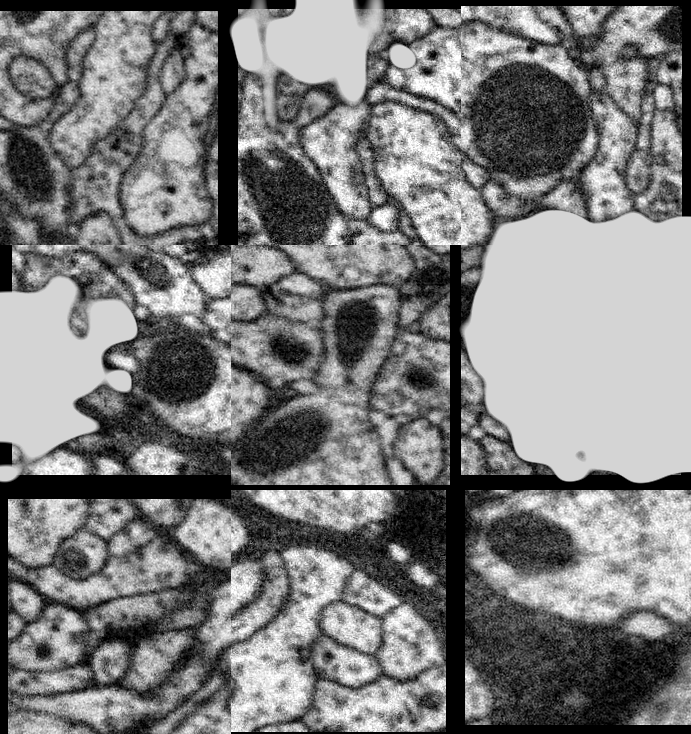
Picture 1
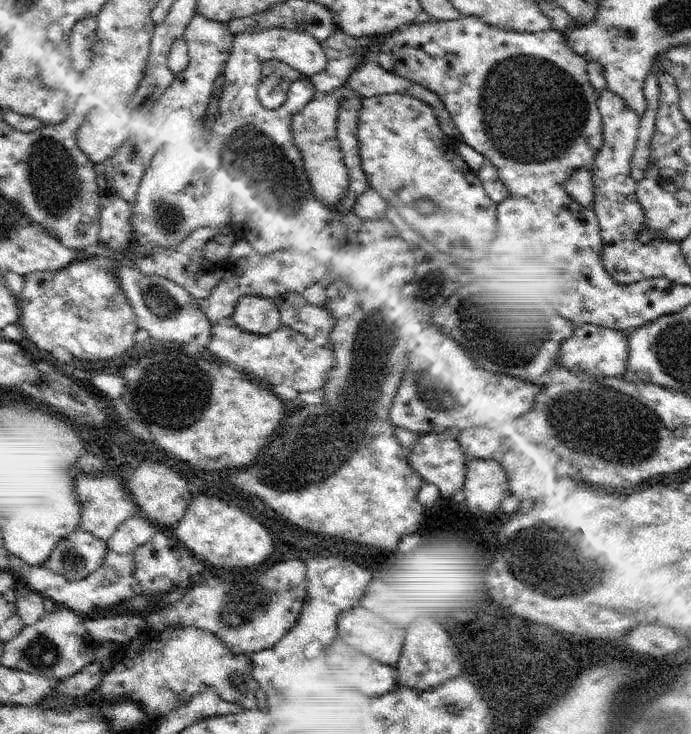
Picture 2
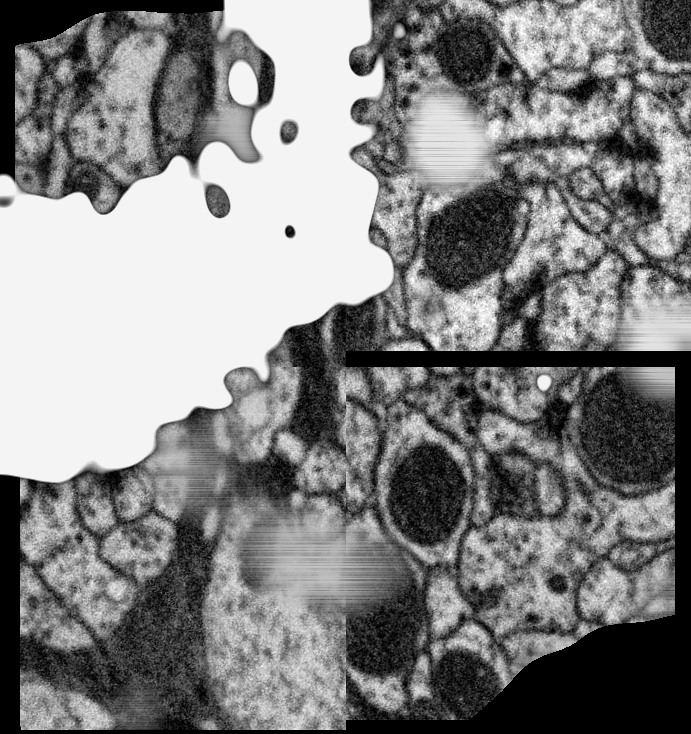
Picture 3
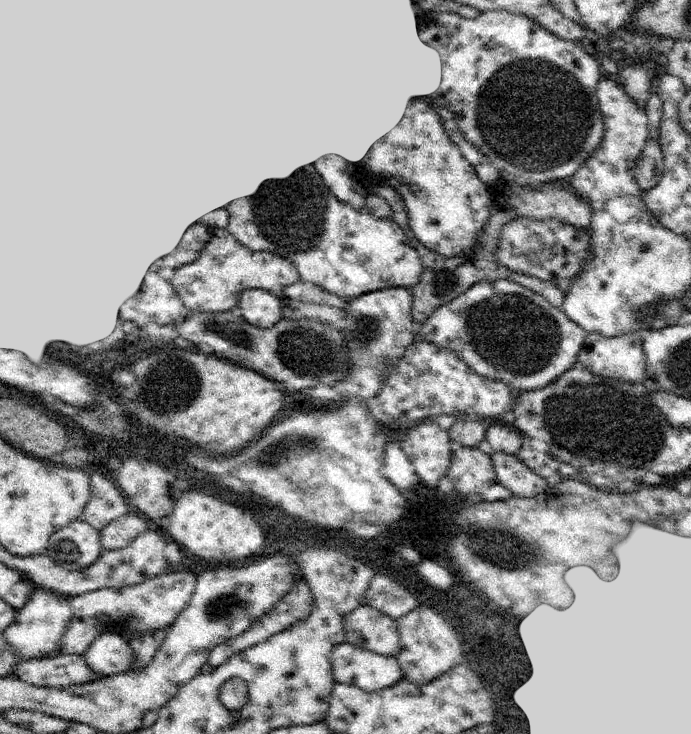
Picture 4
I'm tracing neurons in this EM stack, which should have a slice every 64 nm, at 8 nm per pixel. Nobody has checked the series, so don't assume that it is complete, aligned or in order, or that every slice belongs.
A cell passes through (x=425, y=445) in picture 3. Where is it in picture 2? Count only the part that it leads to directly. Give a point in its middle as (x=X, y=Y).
(x=510, y=329)

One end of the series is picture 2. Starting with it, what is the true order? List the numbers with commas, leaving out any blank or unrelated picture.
2, 1, 4, 3

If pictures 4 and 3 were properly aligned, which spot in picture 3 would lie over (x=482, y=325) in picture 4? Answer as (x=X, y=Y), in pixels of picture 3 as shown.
(x=420, y=463)

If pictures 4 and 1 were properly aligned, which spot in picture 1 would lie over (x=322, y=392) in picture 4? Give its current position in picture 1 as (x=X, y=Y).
(x=311, y=387)

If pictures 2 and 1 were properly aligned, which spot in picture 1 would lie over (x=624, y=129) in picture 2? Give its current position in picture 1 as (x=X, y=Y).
(x=622, y=142)

